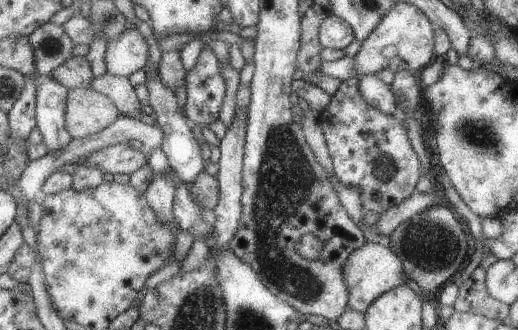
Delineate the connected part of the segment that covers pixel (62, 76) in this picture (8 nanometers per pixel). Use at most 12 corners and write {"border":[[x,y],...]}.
{"border":[[71,56],[49,76],[69,90],[92,88],[91,64]]}

